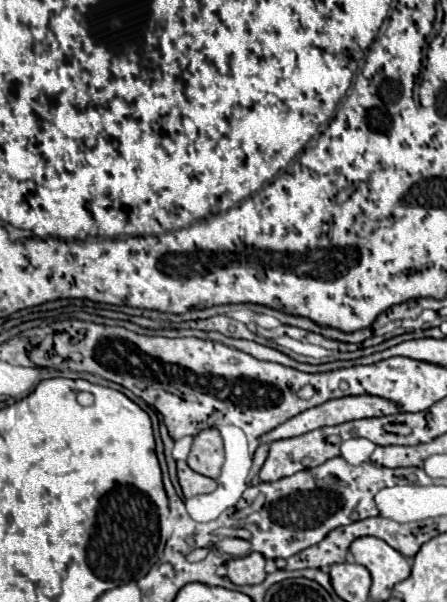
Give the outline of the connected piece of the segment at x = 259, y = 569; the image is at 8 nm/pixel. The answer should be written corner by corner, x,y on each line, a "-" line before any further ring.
252,551
246,557
238,557
238,559
230,559
226,563
228,567
228,579
234,585
258,585
266,579
266,571
264,571
266,559
262,553

